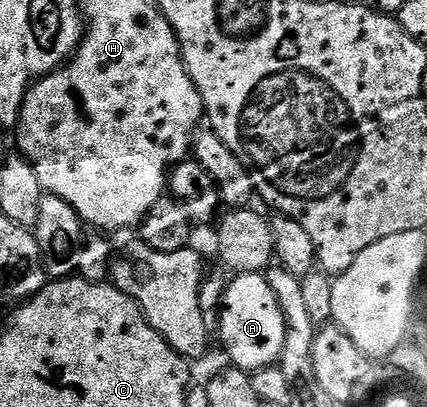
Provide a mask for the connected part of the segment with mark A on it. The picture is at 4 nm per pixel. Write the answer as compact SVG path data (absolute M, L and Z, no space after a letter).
M234 274L228 280L225 298L221 301L219 337L233 362L230 364L246 373L261 371L280 360L285 340L285 318L264 274Z

